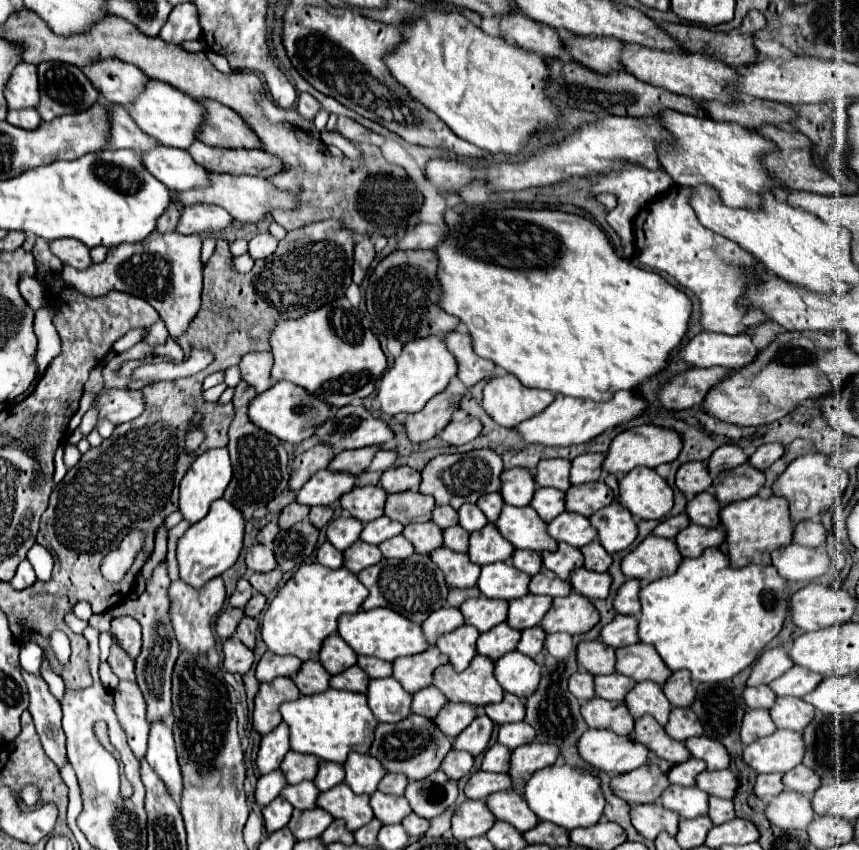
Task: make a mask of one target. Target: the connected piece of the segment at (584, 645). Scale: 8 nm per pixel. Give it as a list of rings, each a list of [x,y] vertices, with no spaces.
[[[582,641],[576,647],[578,665],[582,665],[592,675],[608,675],[614,671],[616,653],[612,647],[596,641]]]

